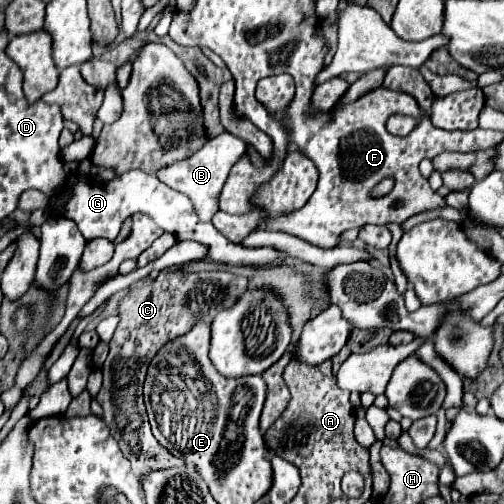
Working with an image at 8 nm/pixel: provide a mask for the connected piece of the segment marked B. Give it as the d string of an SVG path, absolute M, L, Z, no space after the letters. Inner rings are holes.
M225 131L219 137L207 141L193 155L181 159L181 161L175 161L167 167L161 167L157 171L157 179L163 181L167 187L179 191L179 193L185 193L193 201L193 207L195 207L199 219L211 221L211 217L219 211L217 195L221 193L221 187L225 185L225 179L227 179L233 163L237 163L237 159L243 155L243 151L245 151L245 143L239 137Z

